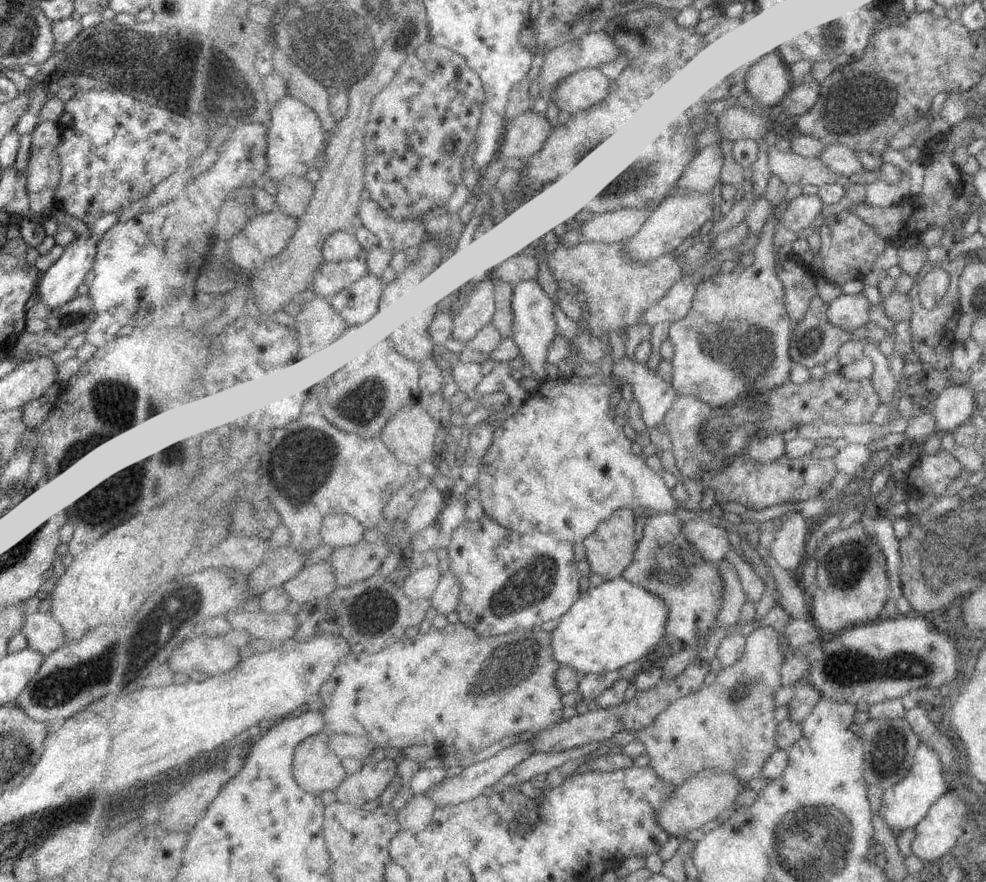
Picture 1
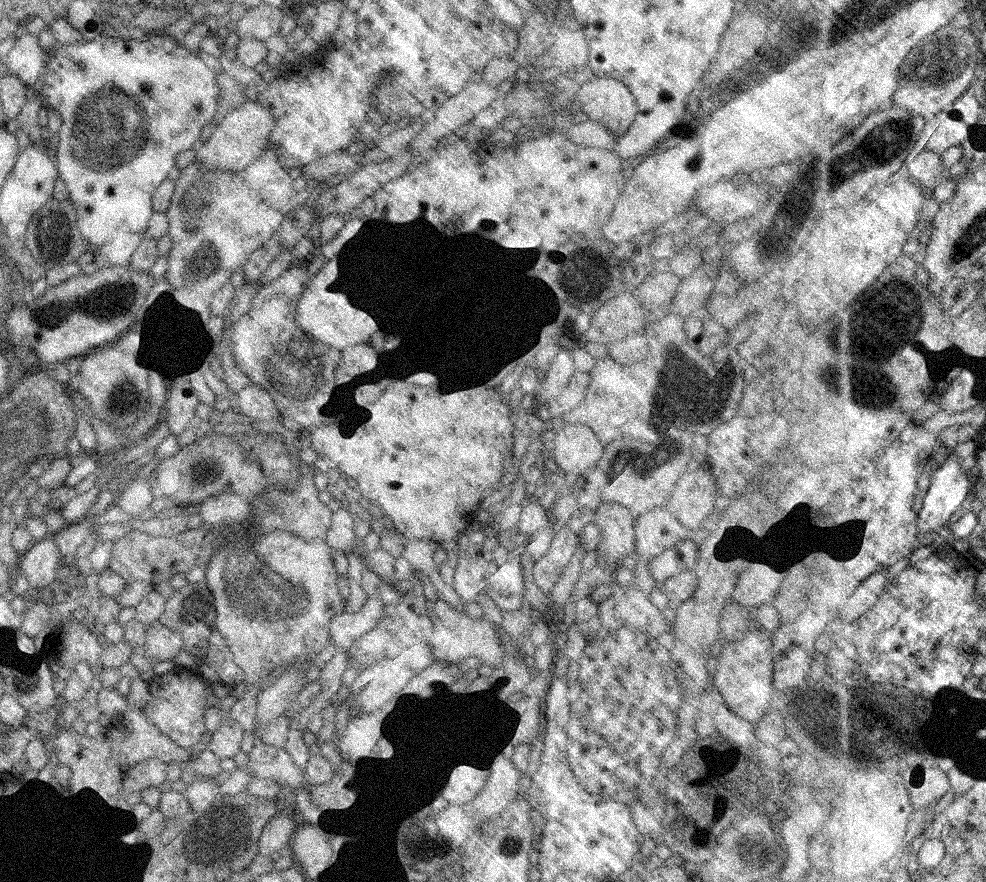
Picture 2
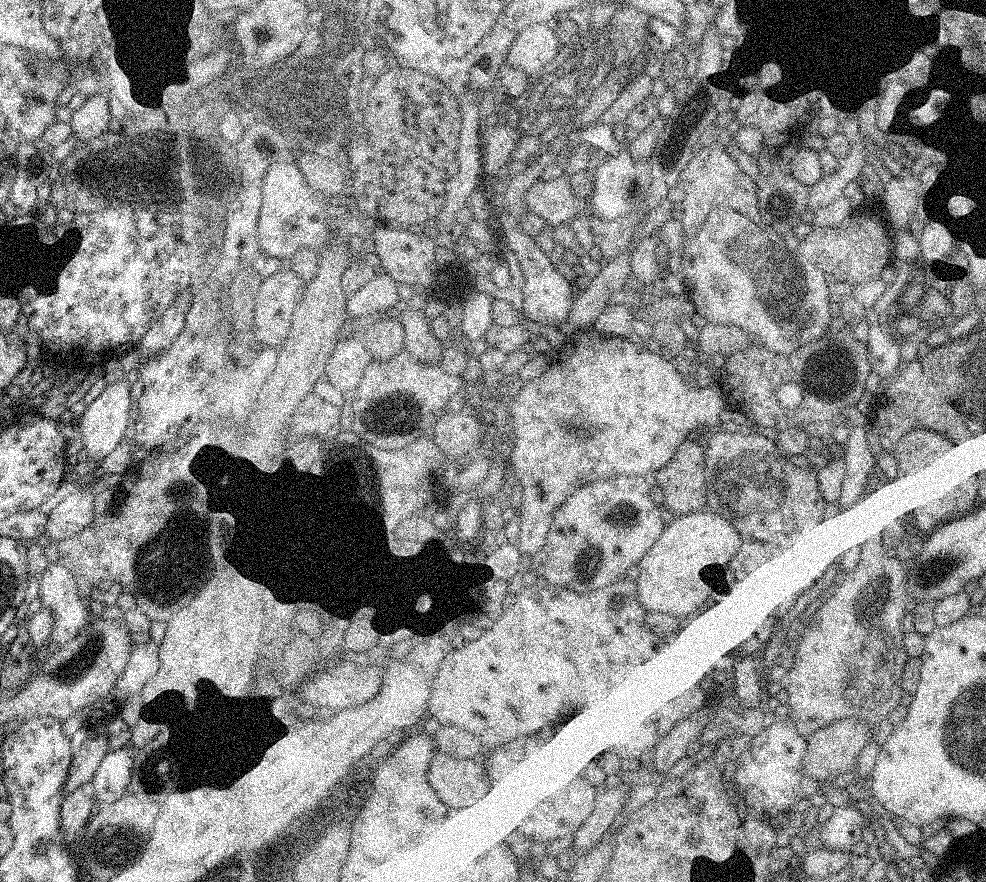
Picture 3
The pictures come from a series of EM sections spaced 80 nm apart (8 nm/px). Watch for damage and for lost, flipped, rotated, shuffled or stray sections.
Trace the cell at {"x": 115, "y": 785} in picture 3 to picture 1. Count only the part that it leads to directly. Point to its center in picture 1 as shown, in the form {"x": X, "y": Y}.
{"x": 2, "y": 682}

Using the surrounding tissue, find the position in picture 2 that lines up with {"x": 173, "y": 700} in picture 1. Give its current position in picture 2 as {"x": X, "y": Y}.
{"x": 765, "y": 153}

